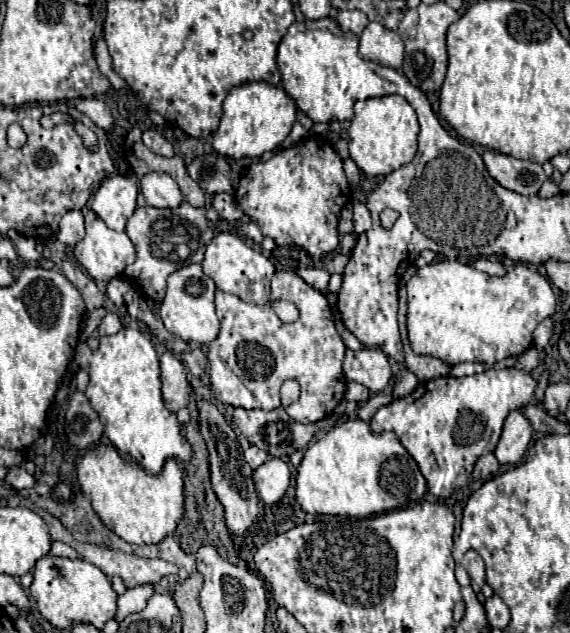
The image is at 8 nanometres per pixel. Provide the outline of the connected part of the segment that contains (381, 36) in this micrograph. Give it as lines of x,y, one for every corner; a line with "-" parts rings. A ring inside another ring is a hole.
370,22
360,36
358,54
366,60
398,70
404,62
404,42
390,28
378,22

